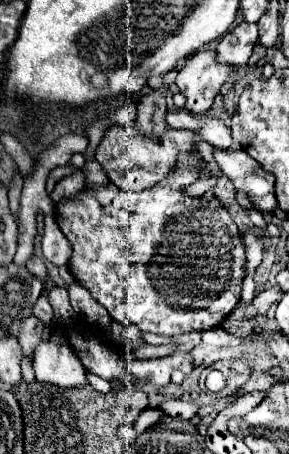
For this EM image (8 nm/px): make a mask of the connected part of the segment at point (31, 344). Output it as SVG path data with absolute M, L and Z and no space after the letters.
M29 316L25 322L23 322L23 328L21 328L21 334L19 334L19 344L21 344L21 350L23 350L23 356L25 358L33 358L33 352L37 348L37 344L41 342L41 332L45 330L43 322L35 316Z

